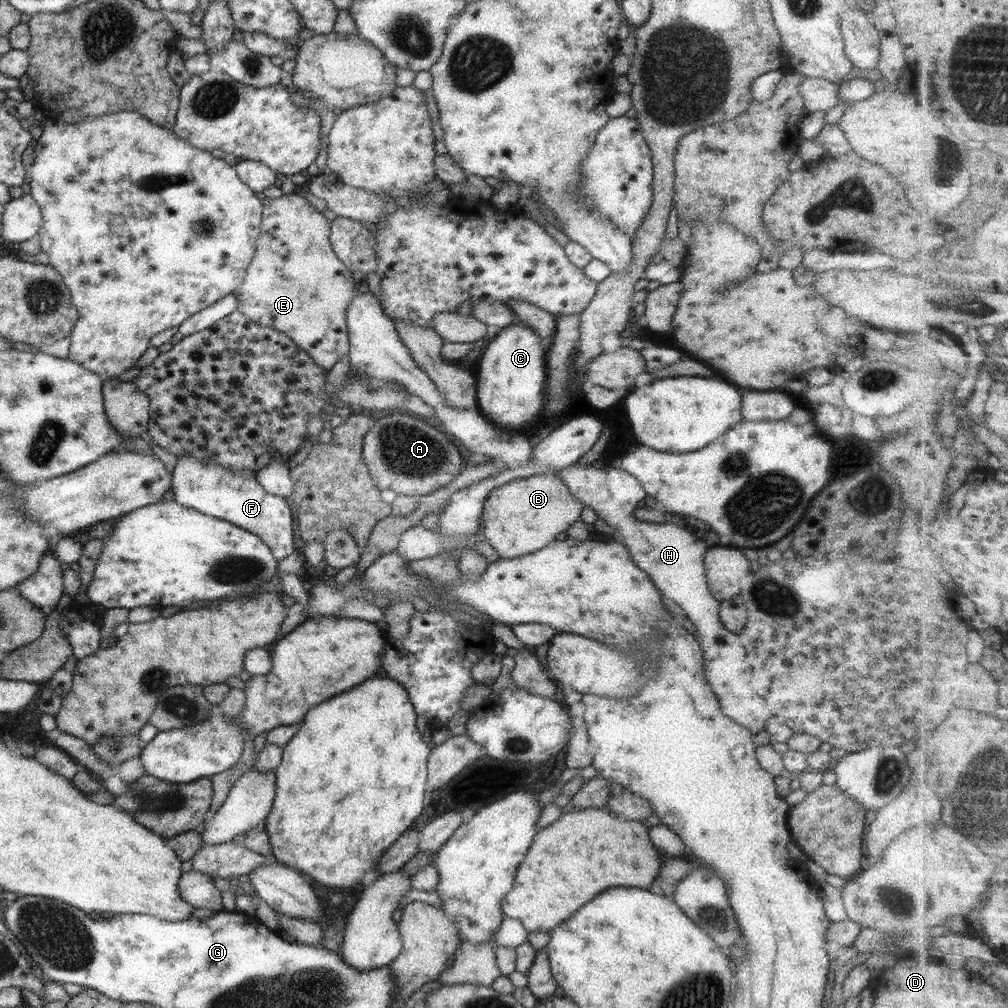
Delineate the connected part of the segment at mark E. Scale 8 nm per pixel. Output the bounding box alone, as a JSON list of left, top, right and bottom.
[233,193,358,372]

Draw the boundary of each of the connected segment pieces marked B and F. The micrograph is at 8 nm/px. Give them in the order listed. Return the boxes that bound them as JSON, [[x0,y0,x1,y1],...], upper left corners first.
[[479,473,584,559],[170,452,293,560]]

